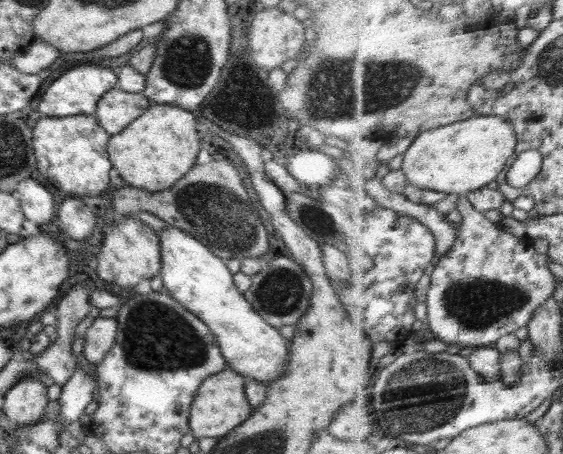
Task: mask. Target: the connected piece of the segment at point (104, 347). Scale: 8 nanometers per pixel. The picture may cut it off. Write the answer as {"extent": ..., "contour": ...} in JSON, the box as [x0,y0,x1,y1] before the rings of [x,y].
{"extent":[83,317,118,365],"contour":[[[96,317],[86,330],[83,344],[84,358],[97,365],[112,348],[118,330],[115,317]]]}

